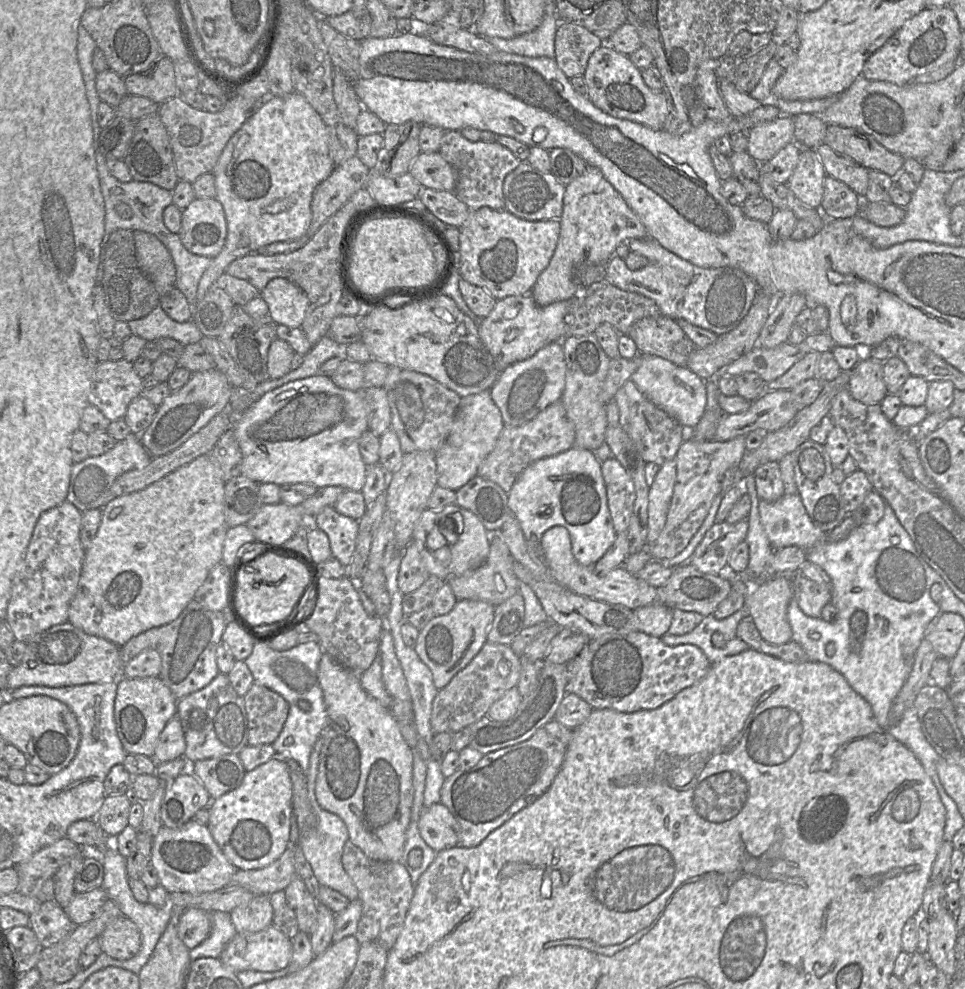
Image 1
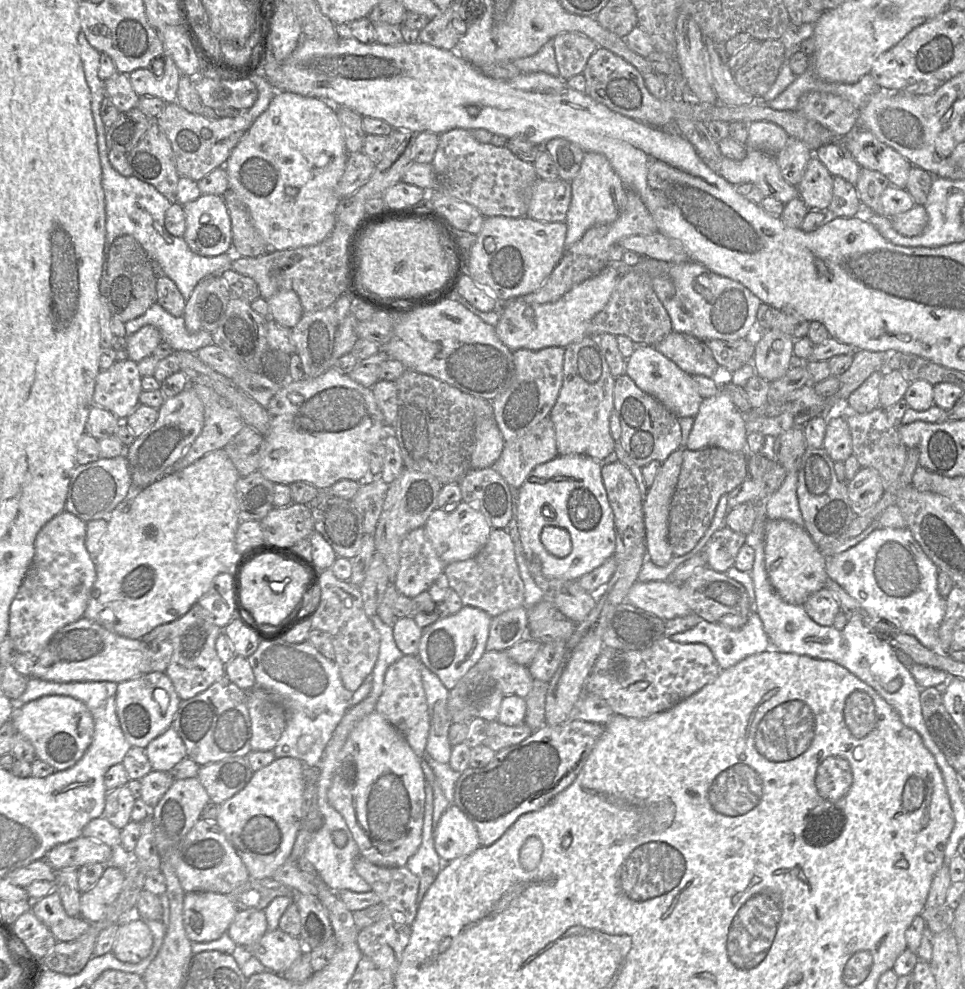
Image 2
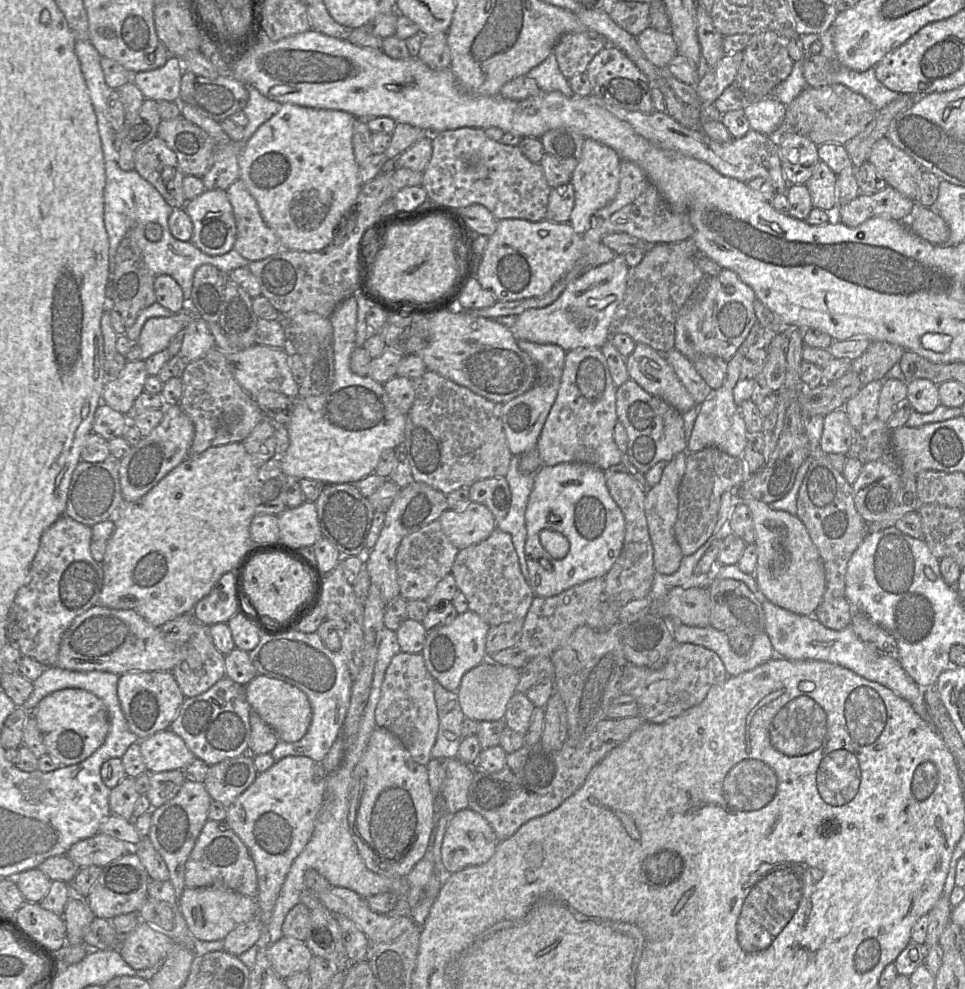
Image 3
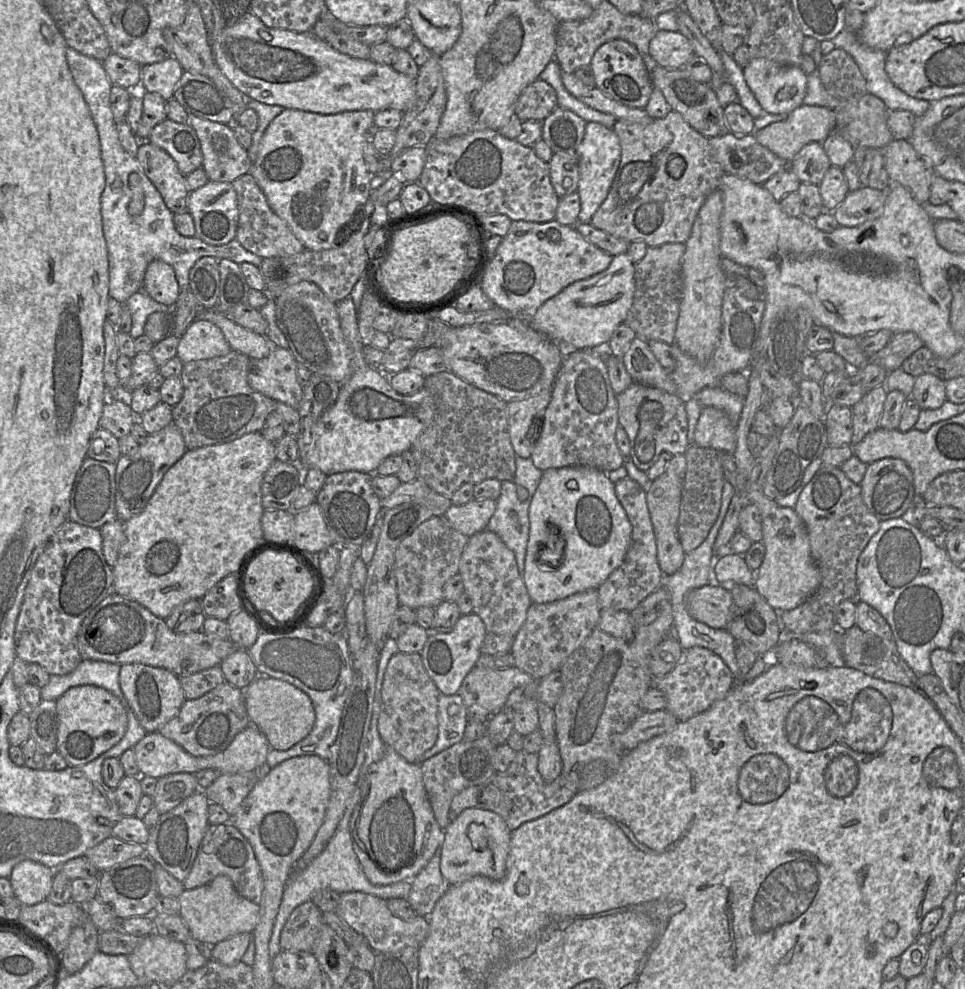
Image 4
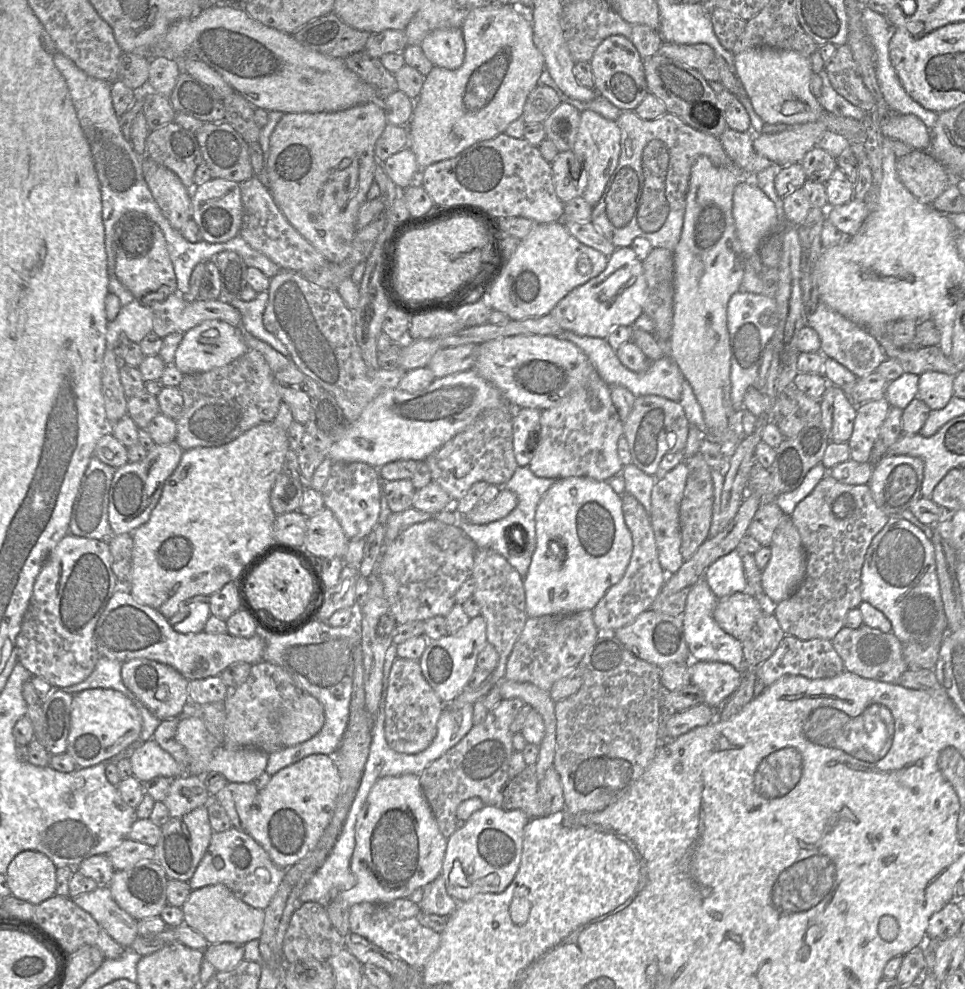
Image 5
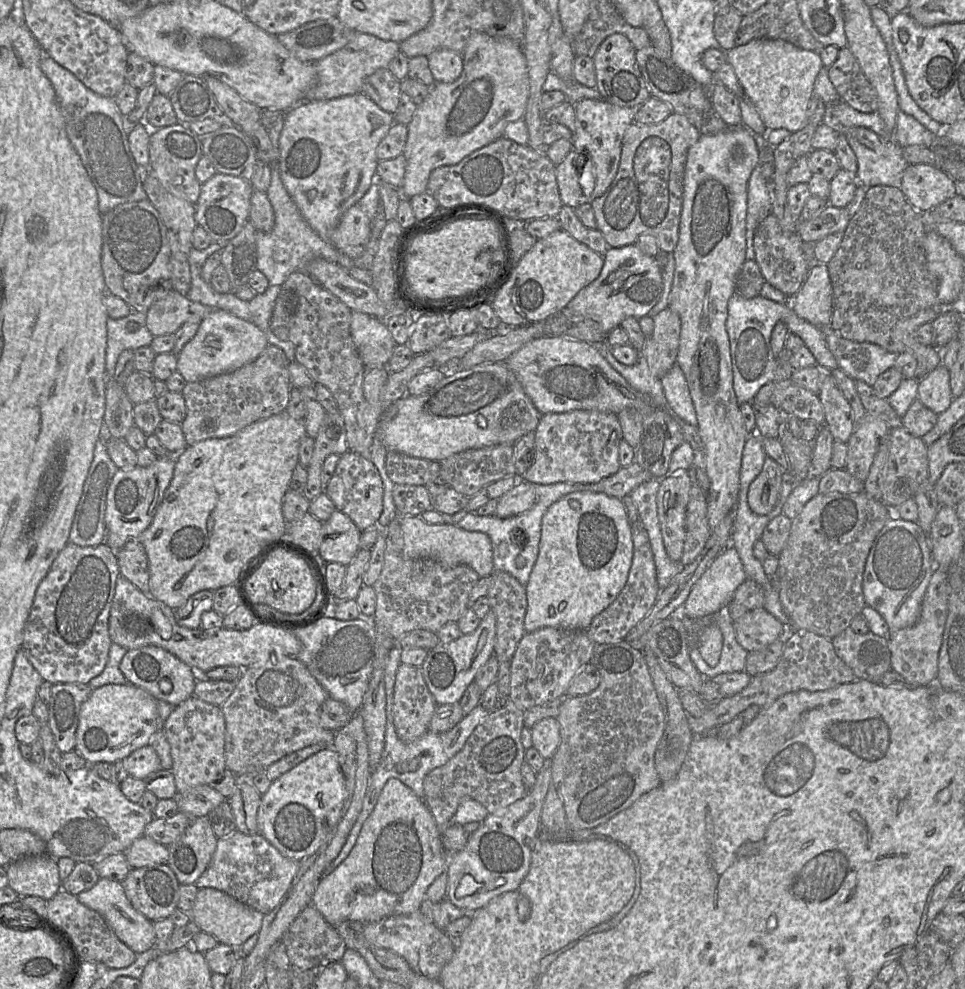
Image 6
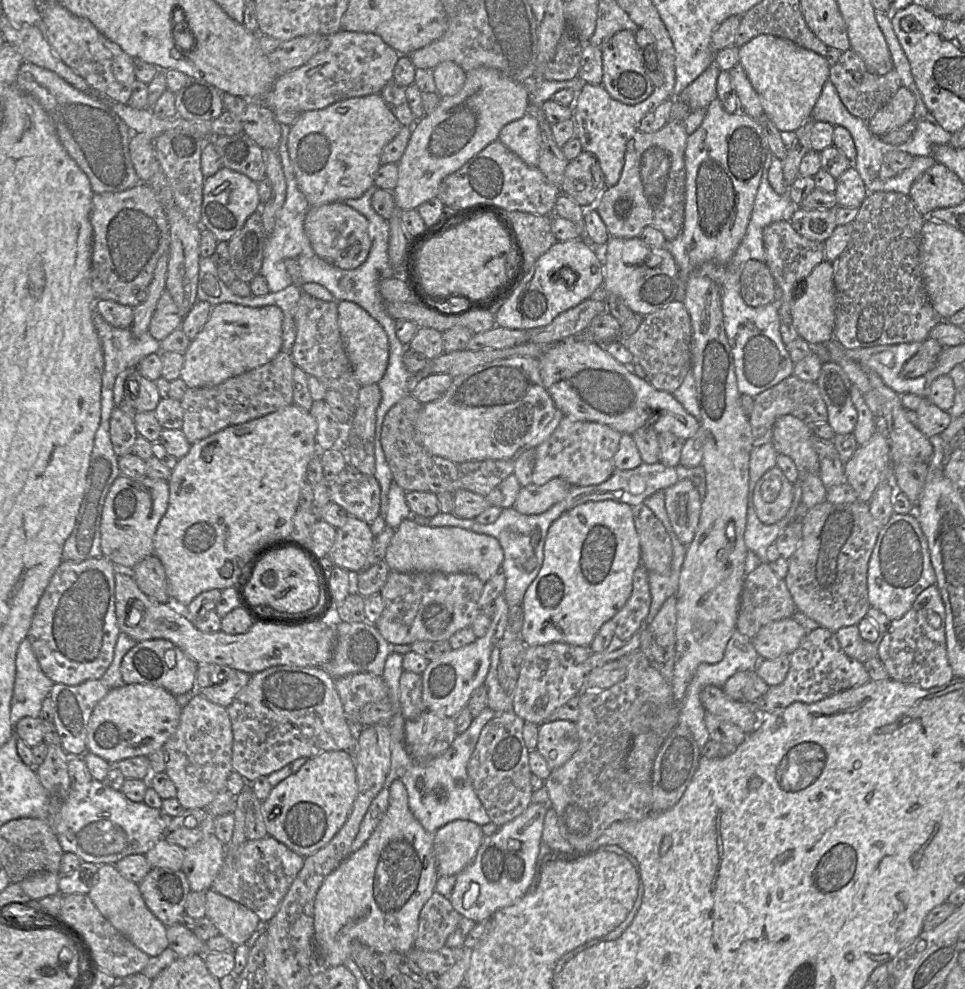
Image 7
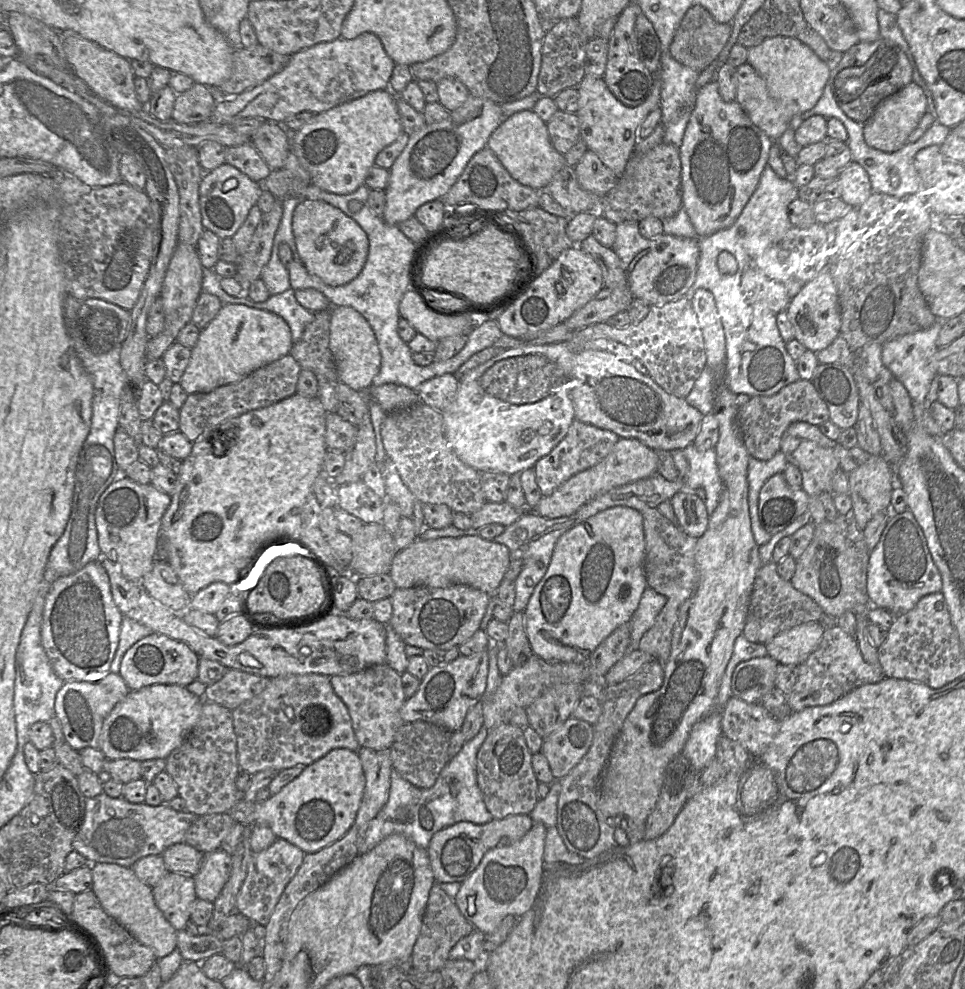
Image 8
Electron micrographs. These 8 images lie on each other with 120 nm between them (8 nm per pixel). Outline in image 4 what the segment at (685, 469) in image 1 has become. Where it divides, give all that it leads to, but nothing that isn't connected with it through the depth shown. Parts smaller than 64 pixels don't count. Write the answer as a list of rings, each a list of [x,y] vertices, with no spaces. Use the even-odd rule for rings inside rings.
[[[693,445],[689,446],[684,454],[687,461],[687,469],[682,488],[678,536],[686,554],[702,544],[718,518],[725,482],[721,465],[721,453],[714,449]]]

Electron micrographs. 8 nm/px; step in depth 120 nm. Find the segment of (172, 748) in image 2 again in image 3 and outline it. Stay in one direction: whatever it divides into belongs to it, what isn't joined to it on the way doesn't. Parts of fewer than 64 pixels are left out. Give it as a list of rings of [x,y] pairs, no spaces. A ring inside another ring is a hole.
[[[169,729],[140,740],[139,744],[149,773],[183,770],[196,758],[183,739]]]

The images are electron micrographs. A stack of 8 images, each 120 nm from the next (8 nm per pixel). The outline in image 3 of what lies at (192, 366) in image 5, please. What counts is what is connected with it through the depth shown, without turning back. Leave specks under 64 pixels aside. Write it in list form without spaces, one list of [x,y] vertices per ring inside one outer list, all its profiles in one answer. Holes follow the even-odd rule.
[[[202,318],[192,320],[184,328],[184,338],[180,355],[186,362],[195,361],[215,347],[215,339]]]

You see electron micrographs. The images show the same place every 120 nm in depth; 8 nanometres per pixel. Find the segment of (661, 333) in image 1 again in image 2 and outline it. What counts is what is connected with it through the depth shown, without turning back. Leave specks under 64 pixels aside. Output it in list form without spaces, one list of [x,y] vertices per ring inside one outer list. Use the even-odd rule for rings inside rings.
[[[672,331],[654,347],[691,376],[712,378],[719,367],[706,343],[690,334]]]

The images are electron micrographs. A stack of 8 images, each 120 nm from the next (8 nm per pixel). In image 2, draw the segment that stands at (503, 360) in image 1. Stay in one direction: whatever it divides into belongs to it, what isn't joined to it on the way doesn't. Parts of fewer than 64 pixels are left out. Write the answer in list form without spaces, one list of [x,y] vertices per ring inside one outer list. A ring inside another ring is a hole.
[[[609,263],[598,274],[574,286],[556,302],[500,302],[506,304],[500,311],[500,319],[495,326],[496,334],[513,352],[522,348],[540,350],[551,346],[567,347],[581,341],[587,336],[590,321],[609,301],[619,277],[616,263]]]

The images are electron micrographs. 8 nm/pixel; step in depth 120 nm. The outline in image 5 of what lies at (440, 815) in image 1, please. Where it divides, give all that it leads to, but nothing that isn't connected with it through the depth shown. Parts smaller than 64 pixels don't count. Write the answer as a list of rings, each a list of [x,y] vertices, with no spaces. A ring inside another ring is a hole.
[[[485,805],[481,810],[474,812],[461,828],[447,840],[447,848],[442,864],[441,876],[444,880],[447,893],[458,903],[465,902],[481,893],[502,893],[517,874],[522,856],[523,833],[529,819],[521,810],[504,810],[501,807]],[[496,874],[498,884],[485,883],[488,876]]]

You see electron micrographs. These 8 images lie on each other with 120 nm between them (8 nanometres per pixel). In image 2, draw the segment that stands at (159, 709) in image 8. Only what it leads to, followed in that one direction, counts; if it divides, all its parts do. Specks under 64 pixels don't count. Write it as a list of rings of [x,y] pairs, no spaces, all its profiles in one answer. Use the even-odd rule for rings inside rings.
[[[42,696],[16,710],[10,720],[17,733],[33,745],[36,758],[56,771],[74,766],[90,746],[94,735],[94,720],[89,709],[83,702],[69,696]]]

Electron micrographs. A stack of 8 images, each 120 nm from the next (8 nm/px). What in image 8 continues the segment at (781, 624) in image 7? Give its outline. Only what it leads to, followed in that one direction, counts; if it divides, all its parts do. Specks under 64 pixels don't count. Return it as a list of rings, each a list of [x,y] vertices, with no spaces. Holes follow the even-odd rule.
[[[817,621],[797,625],[768,641],[767,654],[778,663],[799,665],[817,649],[824,630]]]

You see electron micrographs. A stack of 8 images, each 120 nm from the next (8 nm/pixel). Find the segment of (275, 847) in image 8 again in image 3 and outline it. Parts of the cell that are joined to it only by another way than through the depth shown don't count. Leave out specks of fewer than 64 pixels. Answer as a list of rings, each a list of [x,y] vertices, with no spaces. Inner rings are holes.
[[[207,820],[186,862],[185,887],[211,885],[223,885],[252,898],[258,895],[257,874],[249,850],[225,820]]]

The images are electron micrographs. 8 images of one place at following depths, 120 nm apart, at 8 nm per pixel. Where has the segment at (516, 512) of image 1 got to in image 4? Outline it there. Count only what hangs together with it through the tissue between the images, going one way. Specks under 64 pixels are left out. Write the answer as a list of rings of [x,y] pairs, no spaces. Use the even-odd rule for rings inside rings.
[[[569,466],[551,468],[543,471],[540,484],[534,494],[529,508],[530,532],[526,550],[525,567],[522,575],[525,587],[533,603],[550,603],[564,599],[578,592],[589,589],[598,589],[607,580],[610,574],[621,565],[631,542],[632,526],[628,520],[625,510],[616,497],[614,485],[615,484],[609,479],[606,472],[592,467]],[[539,539],[563,539],[564,550],[561,560],[559,561],[558,554],[554,552],[554,548],[556,547],[555,544],[552,545],[552,549],[547,550],[545,547],[540,546]]]

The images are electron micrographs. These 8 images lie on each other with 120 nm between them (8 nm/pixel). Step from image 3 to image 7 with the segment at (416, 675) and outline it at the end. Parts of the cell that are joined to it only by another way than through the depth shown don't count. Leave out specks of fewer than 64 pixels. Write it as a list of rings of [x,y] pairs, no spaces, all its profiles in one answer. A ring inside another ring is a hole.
[[[403,671],[399,681],[400,711],[405,721],[426,711],[422,701],[422,675]]]

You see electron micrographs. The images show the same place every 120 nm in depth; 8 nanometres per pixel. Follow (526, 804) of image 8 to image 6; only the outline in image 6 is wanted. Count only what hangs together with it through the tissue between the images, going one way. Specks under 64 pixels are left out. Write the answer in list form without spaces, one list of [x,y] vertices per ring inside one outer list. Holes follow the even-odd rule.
[[[512,701],[494,710],[474,729],[464,747],[446,764],[430,771],[423,780],[423,800],[442,832],[452,824],[452,818],[463,798],[481,803],[489,814],[494,814],[522,799],[526,789],[521,766],[525,762],[525,749],[521,743],[524,712]]]

